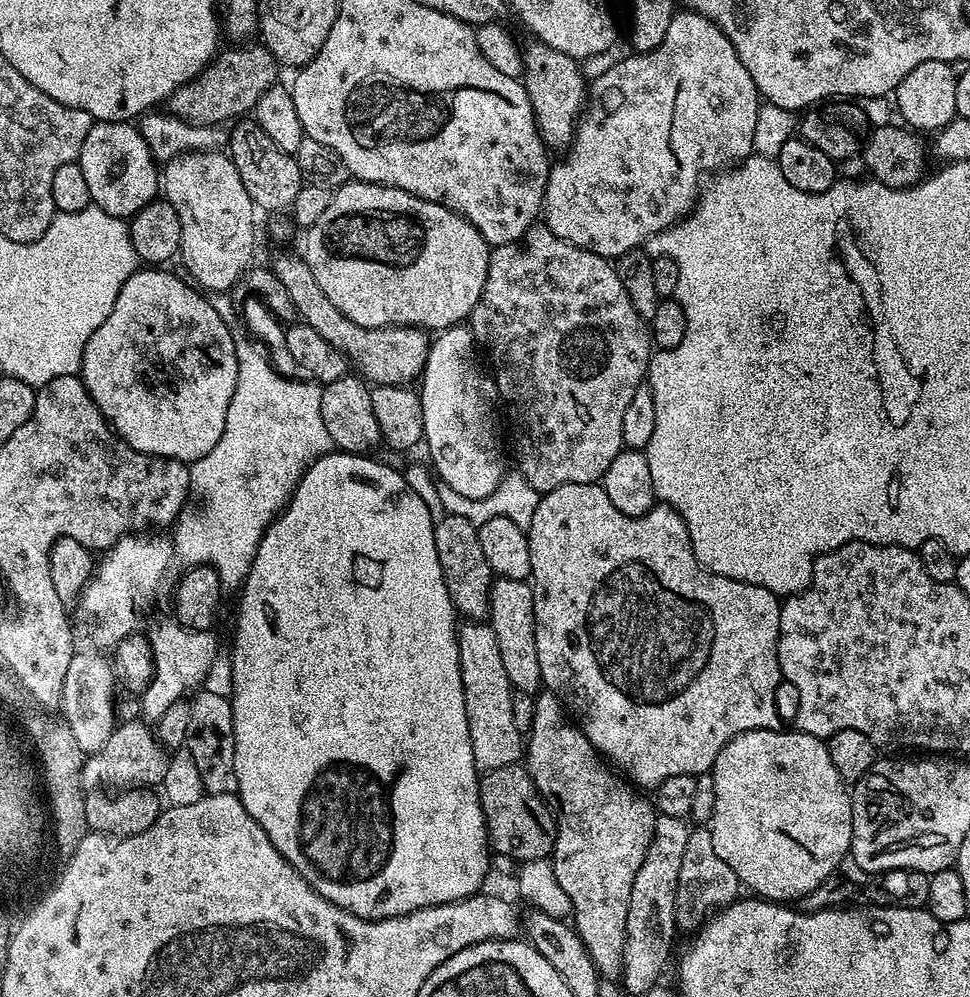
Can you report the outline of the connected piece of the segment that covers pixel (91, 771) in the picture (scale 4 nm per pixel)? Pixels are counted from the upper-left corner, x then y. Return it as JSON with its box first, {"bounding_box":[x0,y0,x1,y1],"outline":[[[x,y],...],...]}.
{"bounding_box":[80,719,170,790],"outline":[[[143,719],[117,723],[106,746],[91,753],[80,768],[80,786],[84,790],[123,790],[137,786],[160,786],[166,774],[170,752],[157,739],[155,731]]]}

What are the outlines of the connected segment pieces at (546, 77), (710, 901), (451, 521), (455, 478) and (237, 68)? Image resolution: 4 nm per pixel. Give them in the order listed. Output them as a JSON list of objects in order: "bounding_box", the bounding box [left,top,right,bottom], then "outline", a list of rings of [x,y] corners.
[{"bounding_box":[522,42,586,150],"outline":[[[539,42],[531,43],[524,44],[522,48],[522,83],[534,110],[536,129],[549,149],[564,150],[571,144],[572,135],[576,133],[577,123],[586,107],[586,79],[581,65],[573,56]]]},{"bounding_box":[676,826,742,930],"outline":[[[696,826],[686,838],[686,854],[682,862],[682,870],[678,874],[678,890],[676,891],[676,927],[696,930],[704,921],[722,908],[728,907],[741,895],[742,885],[738,874],[714,854],[714,838],[708,826]]]},{"bounding_box":[434,514,494,621],"outline":[[[447,514],[435,521],[435,525],[434,546],[438,550],[438,562],[442,566],[442,578],[446,582],[452,607],[461,617],[483,621],[489,615],[488,595],[492,592],[494,573],[486,562],[486,554],[482,554],[477,525],[461,516]]]},{"bounding_box":[418,324,506,498],"outline":[[[456,324],[453,328],[445,328],[435,333],[434,339],[428,345],[428,357],[424,363],[424,370],[418,380],[418,391],[420,401],[422,402],[422,422],[424,423],[424,439],[423,447],[428,447],[428,456],[430,468],[438,477],[440,484],[450,486],[450,490],[458,490],[458,494],[462,494],[462,498],[486,498],[486,494],[490,494],[490,490],[494,490],[498,486],[500,479],[504,477],[506,465],[504,465],[504,452],[506,456],[506,448],[500,445],[500,432],[496,429],[496,404],[498,408],[498,397],[496,394],[496,381],[487,371],[486,373],[480,369],[480,364],[475,360],[478,356],[478,345],[476,339],[472,336],[471,327],[464,324]]]},{"bounding_box":[167,42,278,126],"outline":[[[256,42],[253,48],[244,47],[248,46],[233,47],[236,48],[233,52],[221,51],[207,68],[203,68],[193,80],[187,80],[173,96],[168,97],[167,111],[187,124],[213,126],[223,125],[223,120],[232,122],[247,117],[255,109],[258,98],[262,98],[262,94],[277,83],[278,65],[263,43]]]}]

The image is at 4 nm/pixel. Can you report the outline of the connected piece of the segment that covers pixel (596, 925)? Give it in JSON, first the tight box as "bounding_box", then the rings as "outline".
{"bounding_box":[522,690,657,981],"outline":[[[547,690],[541,691],[533,699],[532,725],[528,728],[526,743],[522,748],[522,764],[540,791],[540,797],[556,817],[556,841],[550,859],[554,878],[558,878],[558,886],[566,890],[566,898],[570,898],[572,903],[571,923],[586,946],[596,971],[605,981],[615,981],[624,966],[626,910],[630,906],[630,890],[634,886],[638,866],[642,866],[642,858],[646,858],[650,838],[654,838],[657,813],[649,801],[647,804],[640,797],[643,795],[631,783],[621,779],[605,763],[596,747],[570,719],[559,698]]]}

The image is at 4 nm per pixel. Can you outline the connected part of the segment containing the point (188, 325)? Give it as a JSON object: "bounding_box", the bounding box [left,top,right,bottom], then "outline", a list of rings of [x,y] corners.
{"bounding_box":[78,266,238,462],"outline":[[[144,266],[133,276],[126,278],[114,302],[114,310],[110,310],[106,322],[102,322],[102,326],[98,326],[98,330],[94,330],[94,334],[90,334],[86,342],[78,375],[84,381],[90,398],[104,413],[111,428],[121,440],[125,440],[134,450],[145,452],[147,456],[165,456],[171,460],[191,462],[210,454],[210,450],[218,446],[218,438],[222,438],[222,430],[226,426],[226,410],[230,406],[230,398],[234,398],[234,386],[238,382],[237,340],[230,334],[226,322],[222,322],[215,303],[203,291],[197,290],[187,279],[179,280],[174,273],[164,271],[168,270],[160,266]]]}

